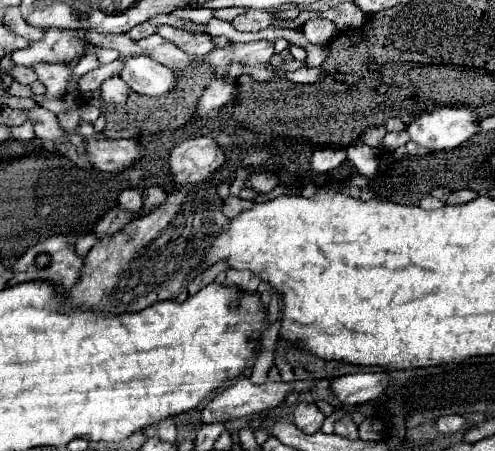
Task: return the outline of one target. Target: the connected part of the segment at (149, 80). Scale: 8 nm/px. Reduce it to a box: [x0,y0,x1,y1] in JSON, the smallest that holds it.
[120,57,180,97]

